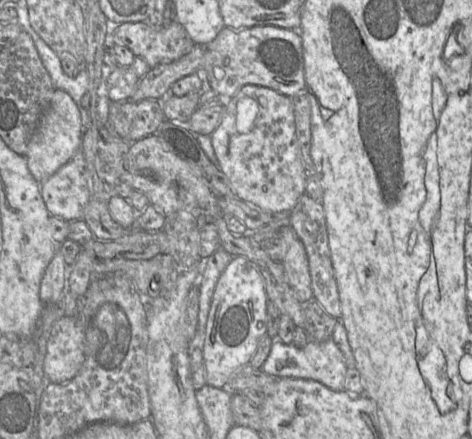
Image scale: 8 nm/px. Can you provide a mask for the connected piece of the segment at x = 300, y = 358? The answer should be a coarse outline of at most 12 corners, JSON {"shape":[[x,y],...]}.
{"shape":[[276,335],[261,370],[344,390],[347,366],[333,339],[303,348]]}

